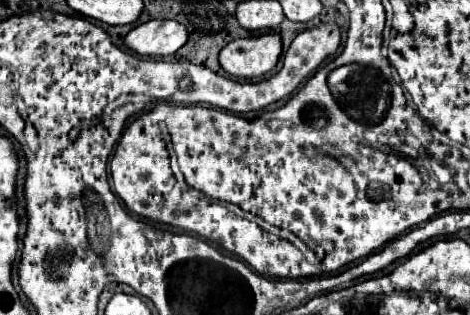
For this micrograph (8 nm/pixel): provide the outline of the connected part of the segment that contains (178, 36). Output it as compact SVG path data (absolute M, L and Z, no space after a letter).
M152 19L134 27L124 45L142 57L166 57L176 53L188 39L186 27L170 19Z

